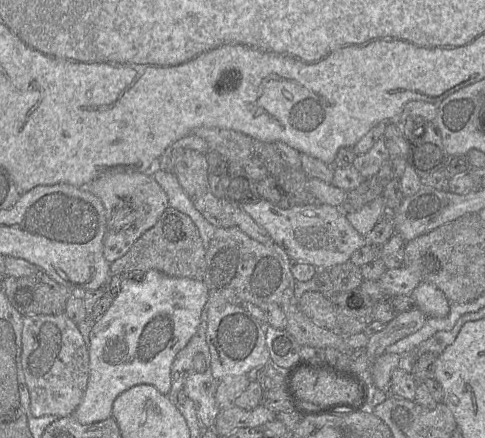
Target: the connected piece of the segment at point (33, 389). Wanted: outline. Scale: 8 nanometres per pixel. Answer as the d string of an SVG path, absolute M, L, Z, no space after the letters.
M64 313L23 317L21 365L34 417L70 416L82 400L89 377L89 351L77 325Z

